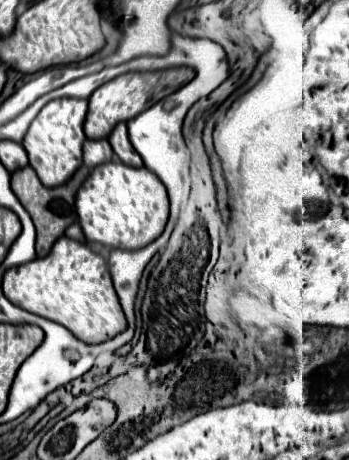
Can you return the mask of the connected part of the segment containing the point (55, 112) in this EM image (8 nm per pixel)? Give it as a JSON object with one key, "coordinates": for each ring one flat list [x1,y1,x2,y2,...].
{"coordinates":[[62,98,48,102,34,122,30,124,22,146,28,152,30,166,36,170,38,178,42,178,44,186,60,186,72,178,72,174,82,164,82,144,86,140,84,136,84,118,88,110,88,100,74,100,74,98]]}

